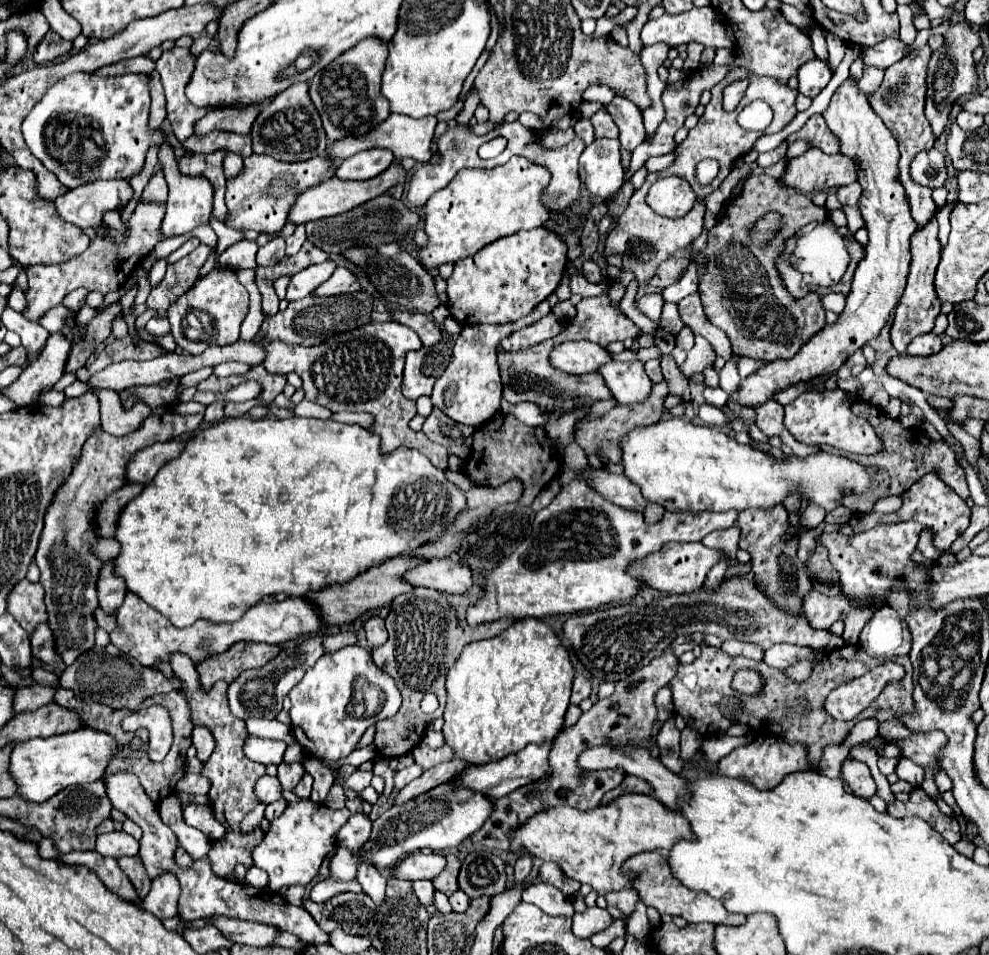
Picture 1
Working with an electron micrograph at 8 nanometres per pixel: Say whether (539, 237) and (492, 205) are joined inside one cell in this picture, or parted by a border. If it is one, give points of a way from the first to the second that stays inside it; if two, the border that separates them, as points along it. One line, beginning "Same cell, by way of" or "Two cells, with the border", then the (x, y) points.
Two cells, with the border (454, 263), (473, 256), (488, 244), (494, 243), (504, 236), (514, 235), (522, 230), (546, 227)

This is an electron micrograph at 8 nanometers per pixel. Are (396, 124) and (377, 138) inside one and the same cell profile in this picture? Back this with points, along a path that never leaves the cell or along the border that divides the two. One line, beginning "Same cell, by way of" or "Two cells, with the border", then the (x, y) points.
Same cell, by way of (379, 134)

